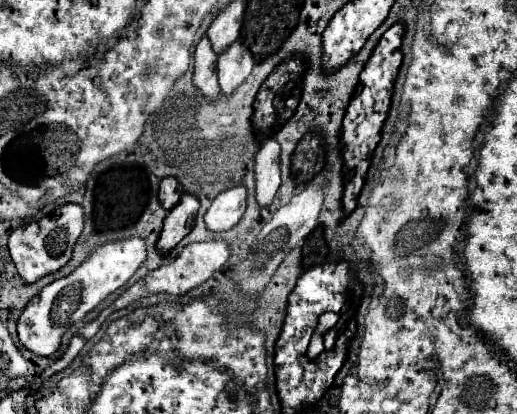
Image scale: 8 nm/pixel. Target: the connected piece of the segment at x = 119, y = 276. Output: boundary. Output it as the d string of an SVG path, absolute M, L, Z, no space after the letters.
M128 238L96 248L86 262L82 262L72 274L54 280L40 294L36 294L22 316L18 318L20 344L36 356L52 356L60 350L64 332L72 322L80 322L90 310L94 310L106 296L122 288L146 260L146 248L142 238Z

